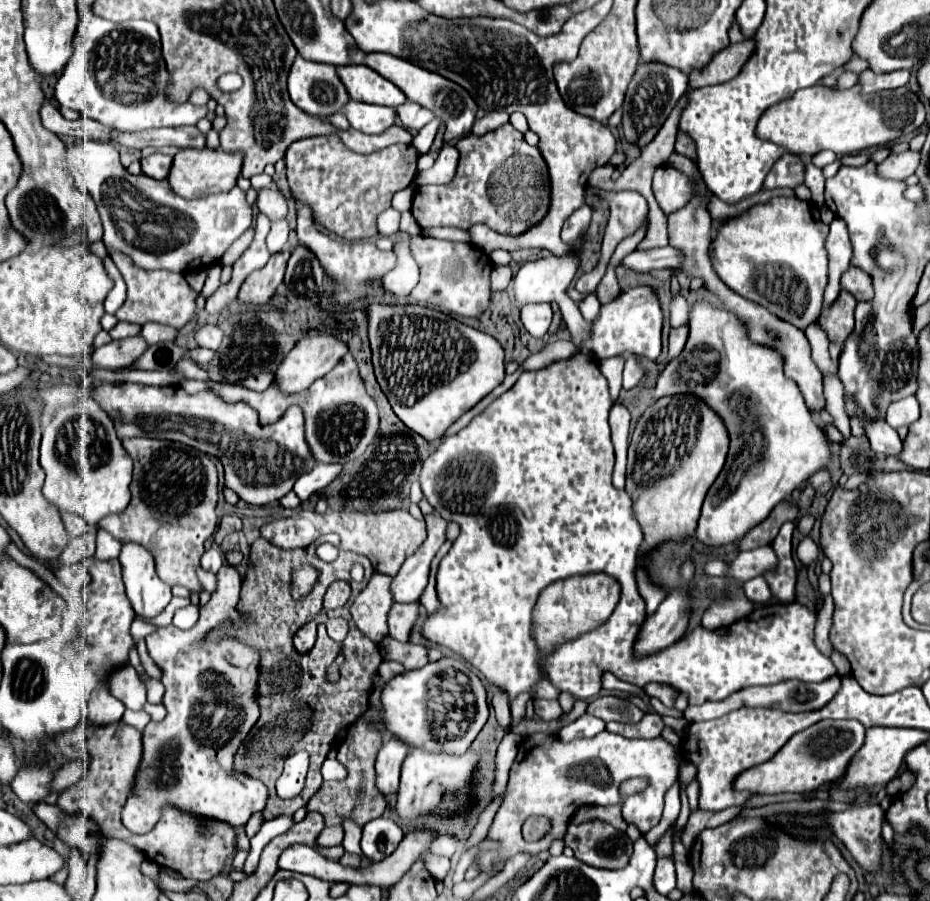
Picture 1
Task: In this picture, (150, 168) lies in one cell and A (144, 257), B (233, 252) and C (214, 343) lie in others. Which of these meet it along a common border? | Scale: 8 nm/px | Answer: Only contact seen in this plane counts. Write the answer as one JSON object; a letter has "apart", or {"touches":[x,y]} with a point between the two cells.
{"A":{"touches":[154,178]},"B":"apart","C":"apart"}

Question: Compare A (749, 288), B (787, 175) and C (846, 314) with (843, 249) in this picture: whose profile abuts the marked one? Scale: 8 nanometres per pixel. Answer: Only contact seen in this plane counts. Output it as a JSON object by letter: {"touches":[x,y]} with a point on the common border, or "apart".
{"A":{"touches":[827,272]},"B":"apart","C":{"touches":[833,302]}}

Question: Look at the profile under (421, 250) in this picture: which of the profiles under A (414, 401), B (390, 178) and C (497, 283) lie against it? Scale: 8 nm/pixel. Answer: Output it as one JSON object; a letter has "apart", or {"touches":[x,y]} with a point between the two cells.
{"A":{"touches":[435,310]},"B":"apart","C":{"touches":[489,279]}}

